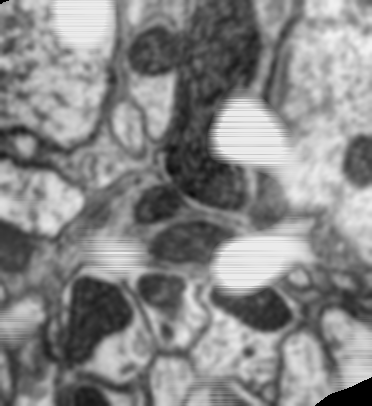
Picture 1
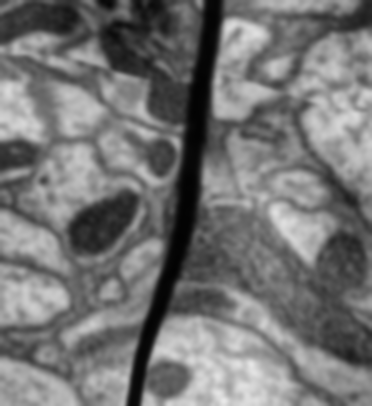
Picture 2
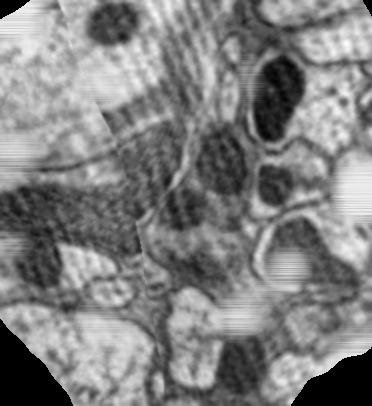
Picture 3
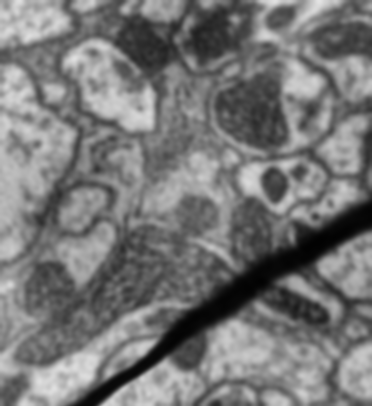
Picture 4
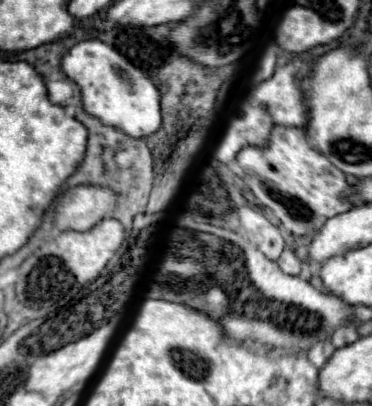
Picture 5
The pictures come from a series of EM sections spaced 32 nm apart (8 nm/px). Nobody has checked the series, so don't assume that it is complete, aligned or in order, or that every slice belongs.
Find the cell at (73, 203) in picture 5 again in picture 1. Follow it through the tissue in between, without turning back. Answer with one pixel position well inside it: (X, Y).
(128, 127)

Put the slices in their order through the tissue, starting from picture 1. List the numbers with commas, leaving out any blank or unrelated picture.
1, 3, 2, 4, 5

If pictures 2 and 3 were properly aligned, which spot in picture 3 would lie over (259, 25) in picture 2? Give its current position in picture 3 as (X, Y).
(181, 385)

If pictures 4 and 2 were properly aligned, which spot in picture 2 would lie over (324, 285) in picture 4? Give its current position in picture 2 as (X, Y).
(68, 316)

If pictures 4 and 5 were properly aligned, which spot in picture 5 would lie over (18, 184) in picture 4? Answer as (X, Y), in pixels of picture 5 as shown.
(26, 177)

